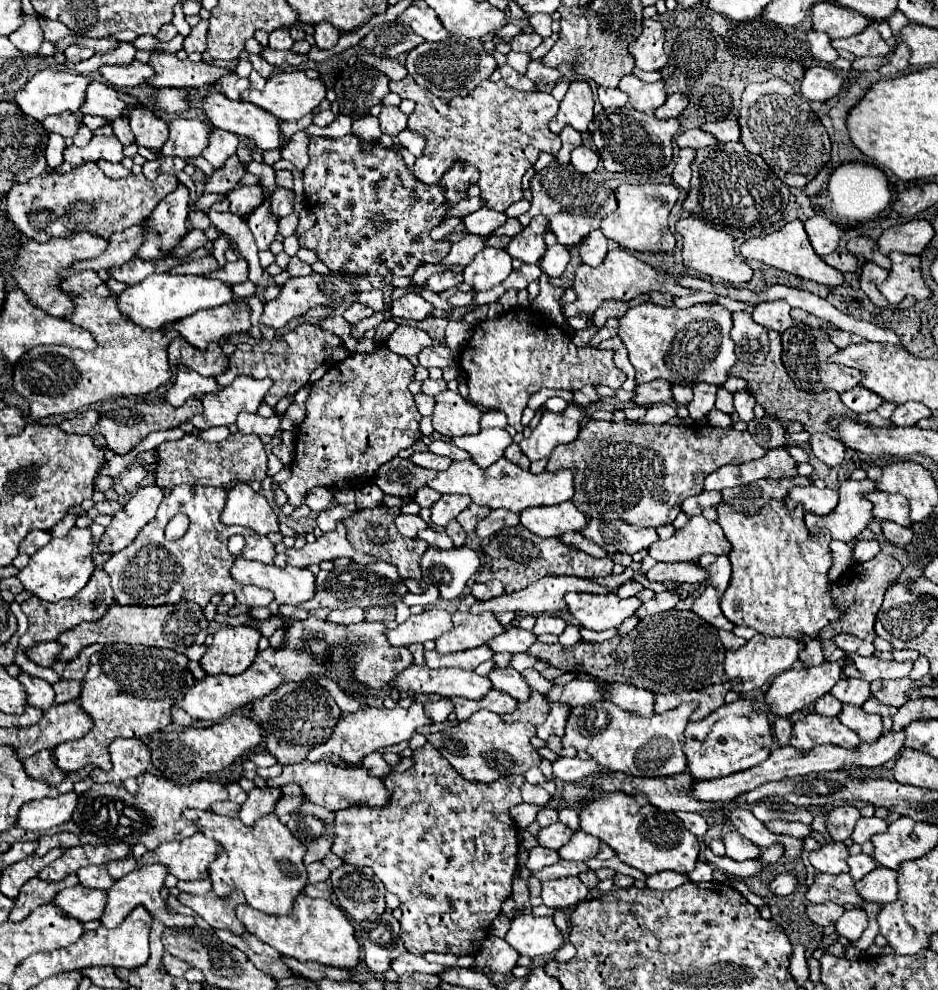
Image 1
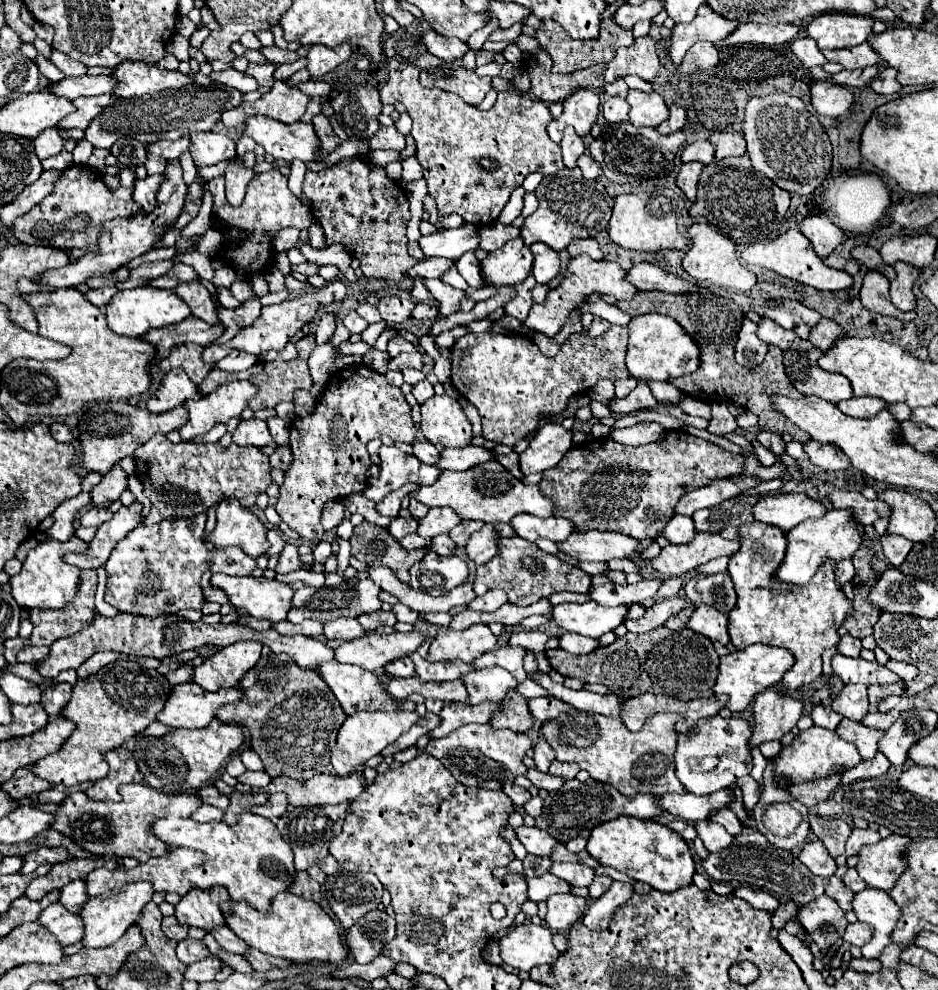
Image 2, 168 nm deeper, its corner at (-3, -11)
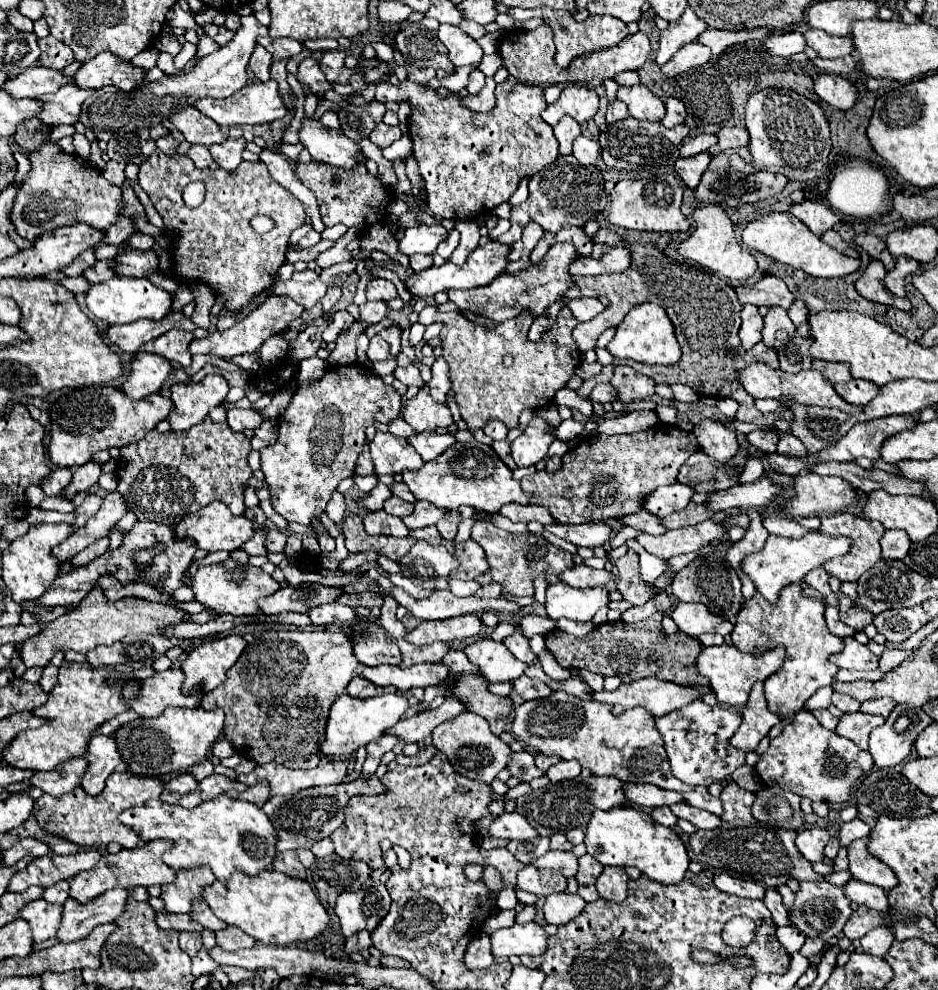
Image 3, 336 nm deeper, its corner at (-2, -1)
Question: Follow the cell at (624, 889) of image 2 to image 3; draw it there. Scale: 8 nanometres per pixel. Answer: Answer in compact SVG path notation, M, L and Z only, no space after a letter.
M603 867L603 873L597 877L595 887L601 897L609 901L623 901L627 897L627 873L621 867Z

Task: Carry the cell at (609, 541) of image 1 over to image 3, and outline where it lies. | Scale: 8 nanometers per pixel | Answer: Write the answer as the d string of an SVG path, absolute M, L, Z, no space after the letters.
M553 523L545 529L571 541L573 545L583 545L591 549L597 545L605 545L611 539L611 529L605 523L579 523L579 525Z

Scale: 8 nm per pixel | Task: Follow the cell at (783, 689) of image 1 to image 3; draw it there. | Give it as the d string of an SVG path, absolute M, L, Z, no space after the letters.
M755 683L753 691L749 695L749 701L743 709L743 721L735 735L731 737L731 745L735 749L743 751L753 751L759 741L769 733L773 725L779 723L779 715L771 713L763 695L763 683Z

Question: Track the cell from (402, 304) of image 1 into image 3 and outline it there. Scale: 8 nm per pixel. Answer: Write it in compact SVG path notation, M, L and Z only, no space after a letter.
M371 277L369 285L367 285L367 299L369 301L391 301L397 297L397 289L391 281L381 279L381 277Z

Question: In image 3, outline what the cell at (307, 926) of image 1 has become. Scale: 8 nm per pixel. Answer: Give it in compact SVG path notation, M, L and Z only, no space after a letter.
M267 869L255 877L233 873L227 883L215 881L213 885L207 885L201 897L221 921L241 927L247 935L265 945L289 945L295 941L309 941L323 933L329 925L329 913L319 903L309 883L273 869Z

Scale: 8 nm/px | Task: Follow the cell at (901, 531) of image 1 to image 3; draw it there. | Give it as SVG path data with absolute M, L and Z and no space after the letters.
M885 531L881 537L881 547L883 559L903 559L911 547L911 541L907 537L907 533L903 531Z

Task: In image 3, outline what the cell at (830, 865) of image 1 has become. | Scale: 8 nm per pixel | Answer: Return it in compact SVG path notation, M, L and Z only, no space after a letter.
M807 827L807 829L799 831L799 835L795 839L795 845L807 861L821 861L823 859L823 849L825 849L829 837L831 835L825 829Z

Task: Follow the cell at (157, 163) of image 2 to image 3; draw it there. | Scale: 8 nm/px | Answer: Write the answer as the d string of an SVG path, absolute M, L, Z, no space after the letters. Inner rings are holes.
M157 149L141 165L139 183L163 217L165 235L171 237L171 275L183 285L203 283L215 297L225 297L217 321L219 331L231 327L239 309L247 307L255 295L275 285L277 271L285 263L289 235L307 217L303 203L273 181L261 161L243 161L235 173L227 173L225 169L197 169L189 157L177 153L167 157L167 153ZM193 181L205 183L205 199L195 209L187 207L181 197L183 189ZM255 215L271 217L275 227L263 235L257 233L249 223Z

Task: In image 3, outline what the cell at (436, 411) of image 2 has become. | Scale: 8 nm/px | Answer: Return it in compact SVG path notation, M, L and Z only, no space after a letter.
M423 385L413 399L407 399L403 403L401 417L415 431L435 431L439 427L449 427L453 423L449 407L433 401L427 385Z

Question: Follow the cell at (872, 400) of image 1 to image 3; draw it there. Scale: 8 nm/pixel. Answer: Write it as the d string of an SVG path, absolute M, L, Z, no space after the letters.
M851 379L851 381L847 381L847 383L837 383L837 385L835 385L835 391L837 391L845 401L865 407L865 405L879 393L879 387L877 387L873 381Z

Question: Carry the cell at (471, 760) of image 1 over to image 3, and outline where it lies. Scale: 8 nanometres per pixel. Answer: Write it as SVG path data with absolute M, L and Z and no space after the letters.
M463 711L459 717L453 717L451 721L439 725L433 731L433 745L447 755L449 763L459 775L483 783L491 783L511 757L511 749L497 735L491 733L489 723L483 717L469 711Z

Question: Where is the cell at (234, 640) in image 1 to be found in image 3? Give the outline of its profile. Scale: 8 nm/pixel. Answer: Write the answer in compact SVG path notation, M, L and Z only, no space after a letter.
M239 635L209 641L193 649L181 665L181 671L185 673L183 693L191 695L191 689L195 687L201 687L203 695L213 691L225 681L225 673L235 665L243 649L245 641Z

